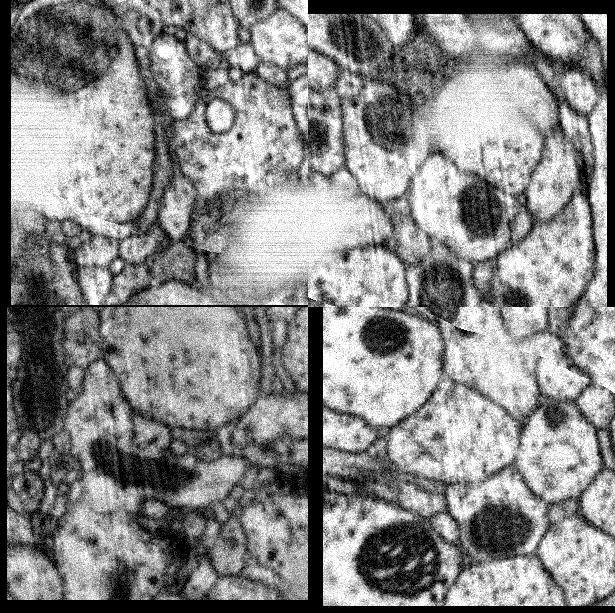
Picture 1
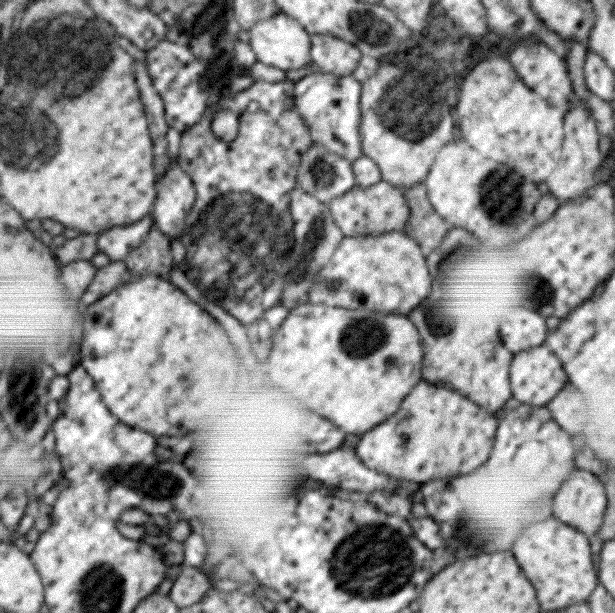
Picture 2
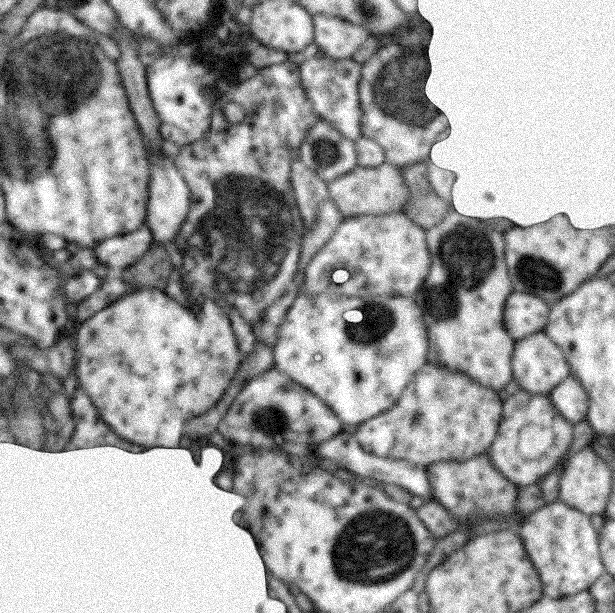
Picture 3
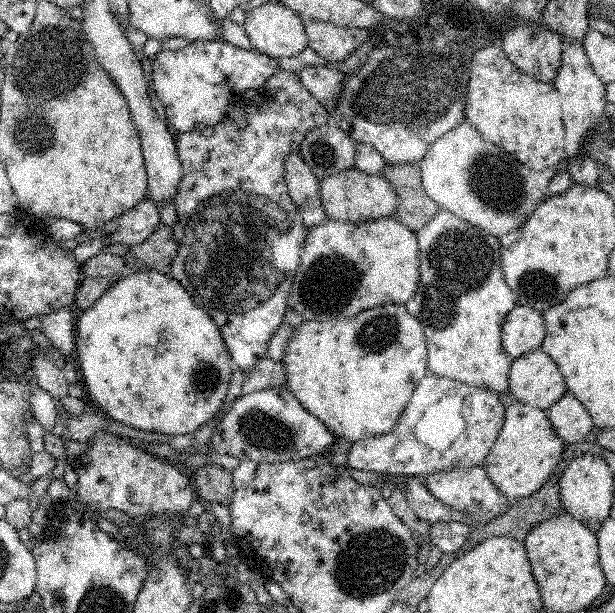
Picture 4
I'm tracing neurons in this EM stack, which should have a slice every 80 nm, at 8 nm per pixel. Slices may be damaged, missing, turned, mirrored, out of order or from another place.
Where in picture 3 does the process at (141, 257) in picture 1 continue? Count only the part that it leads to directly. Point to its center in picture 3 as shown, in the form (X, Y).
(119, 252)

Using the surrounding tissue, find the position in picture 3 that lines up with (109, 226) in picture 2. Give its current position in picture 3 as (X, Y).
(107, 240)

